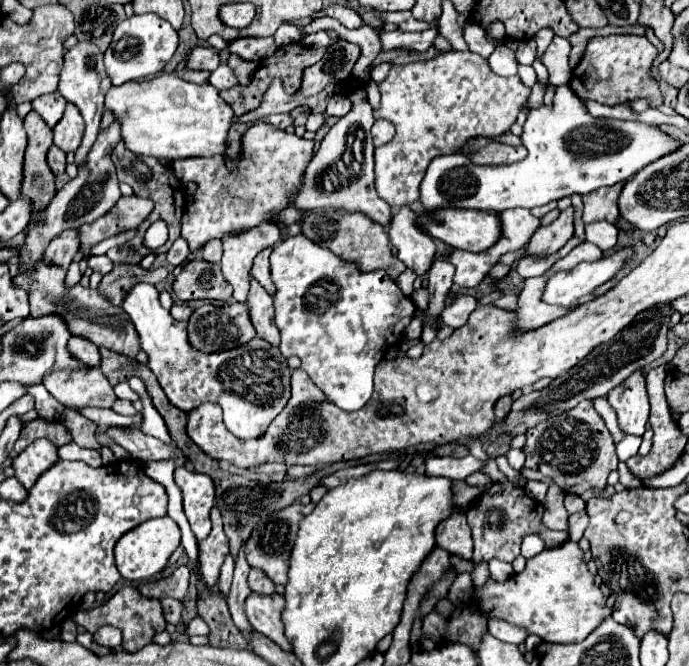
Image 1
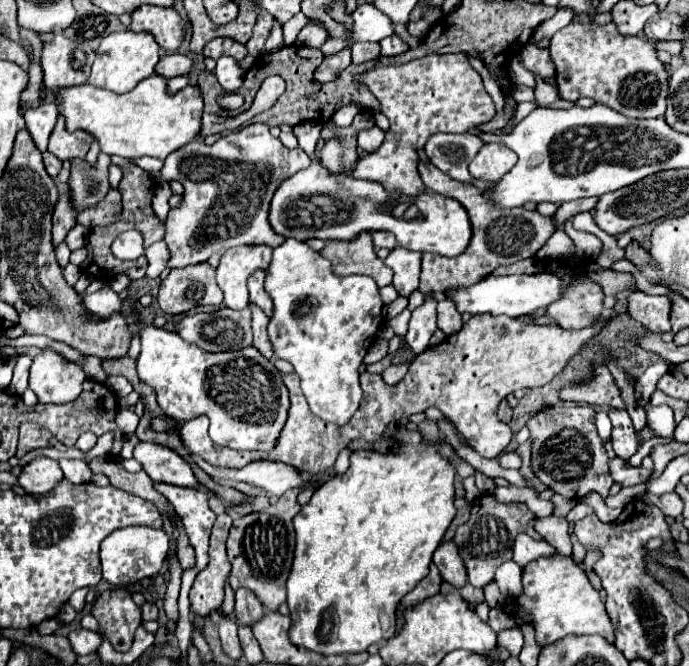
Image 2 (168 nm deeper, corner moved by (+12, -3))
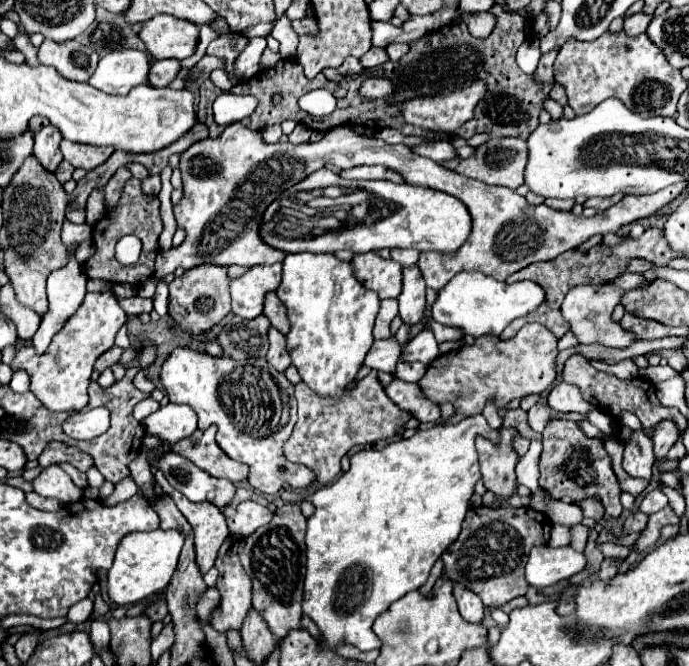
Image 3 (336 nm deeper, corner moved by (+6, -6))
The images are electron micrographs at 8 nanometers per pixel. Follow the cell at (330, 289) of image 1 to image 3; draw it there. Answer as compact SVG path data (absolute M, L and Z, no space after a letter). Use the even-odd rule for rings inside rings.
M290 253L282 265L282 283L276 293L290 319L286 345L292 365L318 397L342 399L356 381L364 357L374 343L372 327L380 309L380 299L374 291L366 291L366 287L356 281L350 263L330 253Z

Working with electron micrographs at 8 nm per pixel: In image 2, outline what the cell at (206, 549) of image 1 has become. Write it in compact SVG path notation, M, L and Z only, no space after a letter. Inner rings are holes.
M220 514L210 536L210 564L198 572L194 586L190 590L190 612L200 618L208 618L212 612L222 608L226 578L232 570L226 556L226 538L232 526L228 514Z

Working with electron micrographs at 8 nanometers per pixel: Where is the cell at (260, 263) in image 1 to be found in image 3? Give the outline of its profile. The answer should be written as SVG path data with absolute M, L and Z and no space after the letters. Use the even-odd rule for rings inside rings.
M266 293L264 299L264 315L270 319L270 323L280 331L280 333L288 333L290 323L286 317L286 307L280 303L280 299L276 297L276 293Z

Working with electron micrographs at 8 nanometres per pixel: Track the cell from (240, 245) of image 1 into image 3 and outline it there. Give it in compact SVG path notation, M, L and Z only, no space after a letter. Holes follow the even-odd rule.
M258 265L250 267L244 275L230 281L232 293L232 313L254 319L262 313L262 301L268 291L274 291L280 285L282 265Z

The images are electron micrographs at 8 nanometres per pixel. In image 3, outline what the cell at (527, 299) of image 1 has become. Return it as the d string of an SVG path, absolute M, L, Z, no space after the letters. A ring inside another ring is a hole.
M604 283L604 285L578 285L566 295L566 299L562 303L562 315L570 323L570 329L576 333L580 343L600 343L600 345L606 345L606 347L626 349L626 347L630 347L632 343L638 341L638 339L634 339L632 331L622 329L620 323L616 323L612 319L614 305L619 304L624 293L625 291L621 289L618 294L615 294L614 287ZM610 293L613 293L613 295L610 295ZM610 299L612 299L612 303L610 303ZM584 311L588 311L586 319L584 319ZM584 323L586 323L586 327L584 327Z

